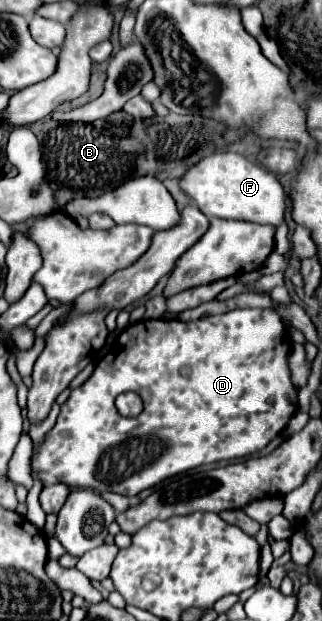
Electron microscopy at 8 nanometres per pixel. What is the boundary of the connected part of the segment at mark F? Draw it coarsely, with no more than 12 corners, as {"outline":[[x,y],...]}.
{"outline":[[216,152],[180,186],[208,218],[284,224],[270,170]]}

